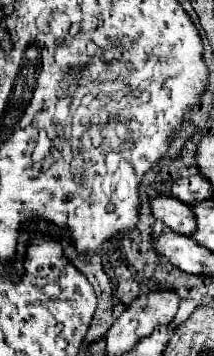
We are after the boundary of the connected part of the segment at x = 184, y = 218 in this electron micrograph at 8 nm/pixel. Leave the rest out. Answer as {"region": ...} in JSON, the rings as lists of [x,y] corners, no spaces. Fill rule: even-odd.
{"region":[[[153,197],[151,209],[153,215],[175,233],[193,235],[197,229],[197,221],[193,217],[191,207],[175,197]]]}

